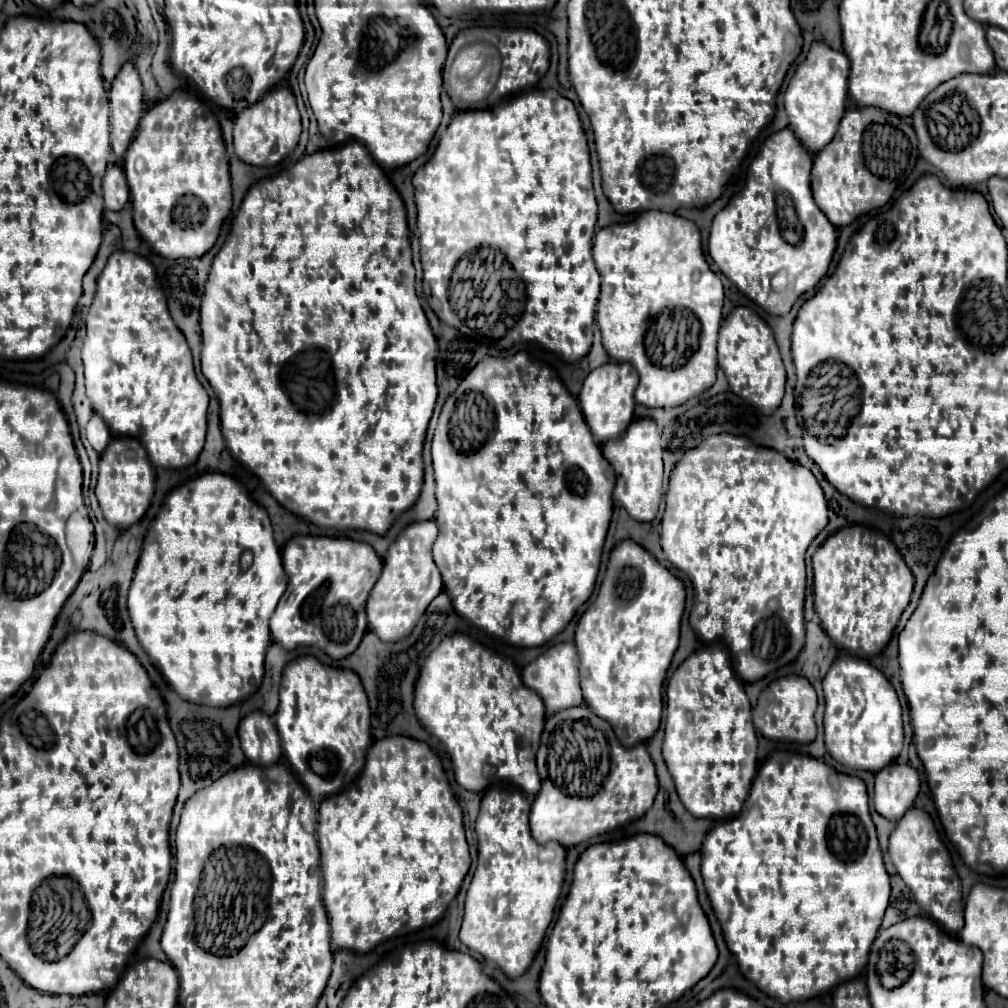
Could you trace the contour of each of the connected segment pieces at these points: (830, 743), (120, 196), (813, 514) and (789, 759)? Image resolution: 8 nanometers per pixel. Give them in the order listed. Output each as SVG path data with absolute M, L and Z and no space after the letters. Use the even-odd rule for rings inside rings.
M843 655L837 657L827 671L823 679L823 693L825 693L825 747L829 755L849 767L849 769L863 769L877 773L881 767L893 763L901 749L903 749L903 719L902 708L897 699L897 693L893 685L887 681L887 677L865 659L853 657L853 655Z
M117 163L109 165L103 177L103 199L105 199L105 207L111 211L119 211L129 203L127 179L125 179L121 165Z
M729 433L709 435L695 449L687 449L685 455L681 457L681 461L671 471L669 487L667 487L667 495L665 495L665 513L661 519L661 547L663 547L667 561L671 561L679 571L685 571L689 575L689 579L693 581L695 603L693 603L693 609L689 615L689 623L691 623L693 631L697 631L697 635L705 641L721 639L725 643L727 653L733 659L733 669L737 671L741 681L745 681L745 683L757 681L757 679L765 677L767 673L791 663L799 655L799 651L805 643L805 551L811 545L811 541L819 535L819 531L825 527L825 523L827 523L827 503L825 503L823 491L821 491L821 485L817 483L813 473L809 469L801 467L799 463L785 459L785 455L781 455L775 449L755 445L747 437L729 435Z
M773 751L767 757L767 761L761 765L757 777L753 779L751 793L749 793L745 807L739 813L739 817L725 819L719 825L715 825L707 833L701 853L703 853L701 873L703 873L703 879L705 879L705 889L707 889L707 895L711 899L713 909L715 909L715 915L717 915L721 927L723 927L727 947L737 957L741 973L749 981L753 981L763 993L777 997L784 1004L792 1001L803 1001L811 999L814 994L820 995L827 992L837 983L843 983L845 979L853 979L855 975L859 975L863 971L863 967L867 965L871 943L873 943L873 939L875 939L875 935L881 927L881 919L883 919L885 909L889 905L891 885L889 885L889 875L887 875L887 869L885 869L885 863L883 857L881 857L875 825L871 821L867 789L865 789L865 783L859 777L837 773L833 767L829 767L827 763L823 763L823 761L819 761L811 755L793 753L793 751ZM829 827L835 827L835 851L829 847L829 841L827 841Z

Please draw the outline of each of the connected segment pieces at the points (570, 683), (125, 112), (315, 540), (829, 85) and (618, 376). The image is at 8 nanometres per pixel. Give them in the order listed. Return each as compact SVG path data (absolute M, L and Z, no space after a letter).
M567 641L567 643L557 643L557 645L549 647L543 655L539 655L535 661L531 661L523 669L523 673L521 673L523 683L541 695L547 715L553 715L553 711L561 711L565 707L583 703L581 685L579 685L579 663L581 663L581 659L579 659L575 643Z
M125 63L111 83L111 149L121 159L143 115L143 87L133 63Z
M293 535L283 547L283 567L289 577L289 585L271 617L273 639L289 651L299 645L317 645L331 659L343 659L351 655L367 631L365 603L383 569L383 561L375 549L369 543L353 541L349 537Z
M815 41L807 53L807 59L797 65L787 91L785 111L789 115L789 129L805 143L811 153L817 153L829 139L833 139L841 115L845 113L849 79L849 57L843 51L831 49L825 41Z
M609 361L597 369L593 369L585 381L583 389L579 393L579 405L585 415L585 421L589 423L589 429L595 437L595 441L605 443L609 439L615 439L625 431L625 427L633 421L633 409L635 409L635 389L639 383L639 375L631 363L617 363Z

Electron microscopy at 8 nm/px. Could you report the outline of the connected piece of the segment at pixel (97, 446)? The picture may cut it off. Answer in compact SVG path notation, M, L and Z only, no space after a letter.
M95 413L93 419L87 423L87 431L85 431L85 435L87 435L89 443L93 445L93 449L95 449L97 453L101 453L101 451L107 447L109 439L111 439L111 431L109 431L109 427L105 425L105 421L103 421L97 413Z

